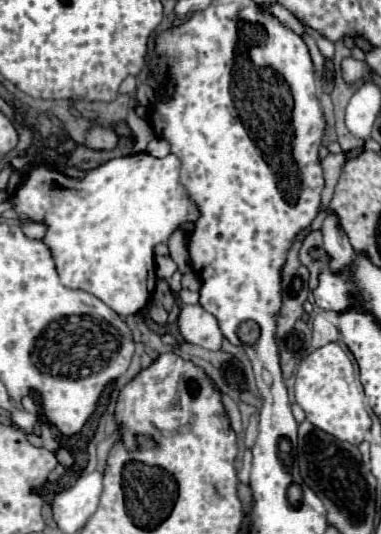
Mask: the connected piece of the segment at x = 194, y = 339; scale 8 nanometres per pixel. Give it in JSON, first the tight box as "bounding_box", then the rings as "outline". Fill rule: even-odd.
{"bounding_box":[178,305,224,351],"outline":[[[184,305],[178,317],[178,329],[184,341],[212,351],[220,349],[224,337],[216,317],[204,311],[202,305]]]}

